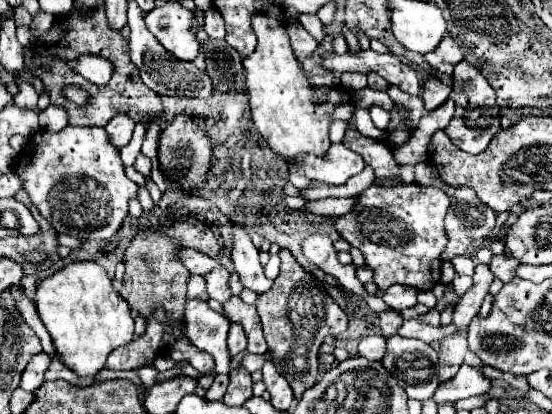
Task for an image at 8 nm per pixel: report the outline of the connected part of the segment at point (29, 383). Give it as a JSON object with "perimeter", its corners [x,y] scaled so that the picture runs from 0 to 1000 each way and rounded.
{"perimeter":[[[69,855],[54,870],[54,879],[47,884],[43,903],[40,903],[40,923],[36,923],[36,937],[47,942],[47,947],[62,947],[72,937],[76,928],[76,913],[80,913],[80,899],[91,879],[91,865],[83,855]]]}

